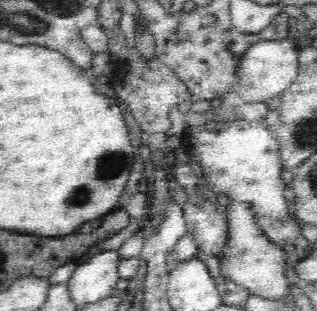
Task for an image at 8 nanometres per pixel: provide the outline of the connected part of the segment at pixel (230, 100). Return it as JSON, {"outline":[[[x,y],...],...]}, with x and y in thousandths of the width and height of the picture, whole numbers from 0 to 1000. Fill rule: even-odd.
{"outline":[[[918,113],[905,125],[823,129],[785,148],[754,199],[751,264],[697,309],[694,344],[659,357],[659,379],[688,379],[685,357],[754,344],[773,331],[833,331],[849,318],[883,312],[940,241],[943,148],[934,135],[937,122]]]}

